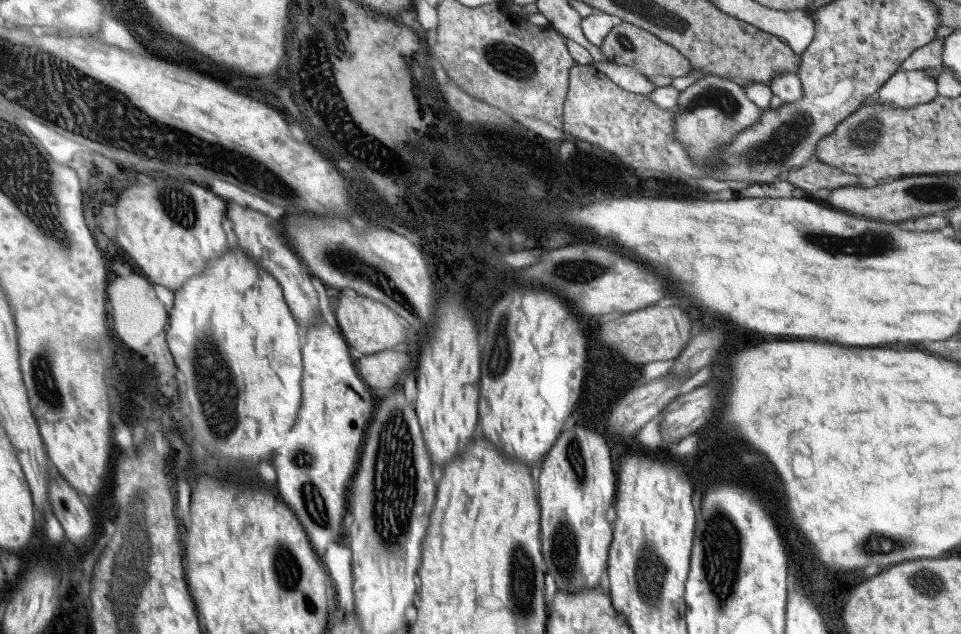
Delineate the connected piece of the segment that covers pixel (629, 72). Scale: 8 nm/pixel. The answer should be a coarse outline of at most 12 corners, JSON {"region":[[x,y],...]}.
{"region":[[594,61],[600,73],[628,93],[647,97],[656,87],[628,66]]}

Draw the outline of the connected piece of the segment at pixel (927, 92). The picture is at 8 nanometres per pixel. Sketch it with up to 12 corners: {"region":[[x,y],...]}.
{"region":[[899,69],[873,100],[909,109],[936,96],[927,71]]}

